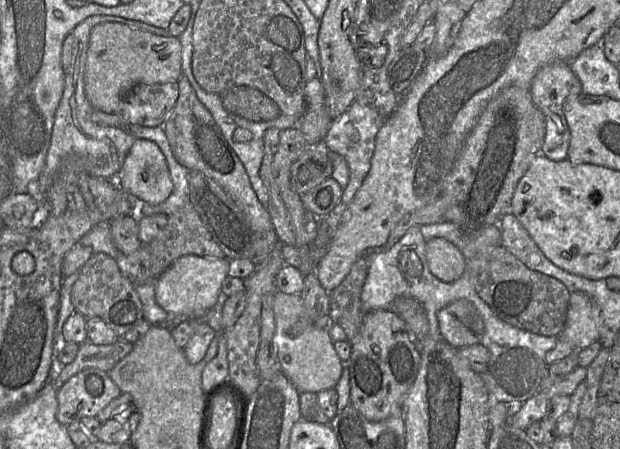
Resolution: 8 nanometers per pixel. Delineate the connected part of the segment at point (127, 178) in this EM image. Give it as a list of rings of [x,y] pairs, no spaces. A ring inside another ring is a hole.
[[[137,138],[133,143],[115,181],[122,191],[152,205],[164,202],[173,191],[173,181],[164,154],[155,142],[143,138]]]

